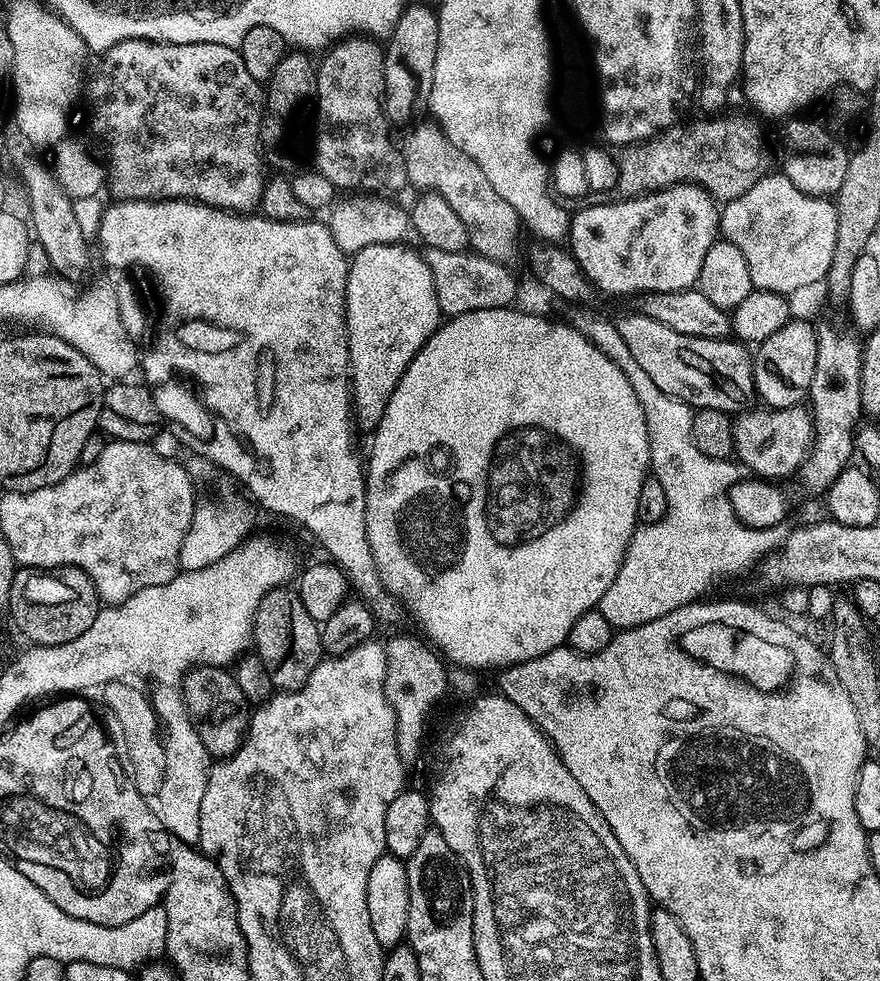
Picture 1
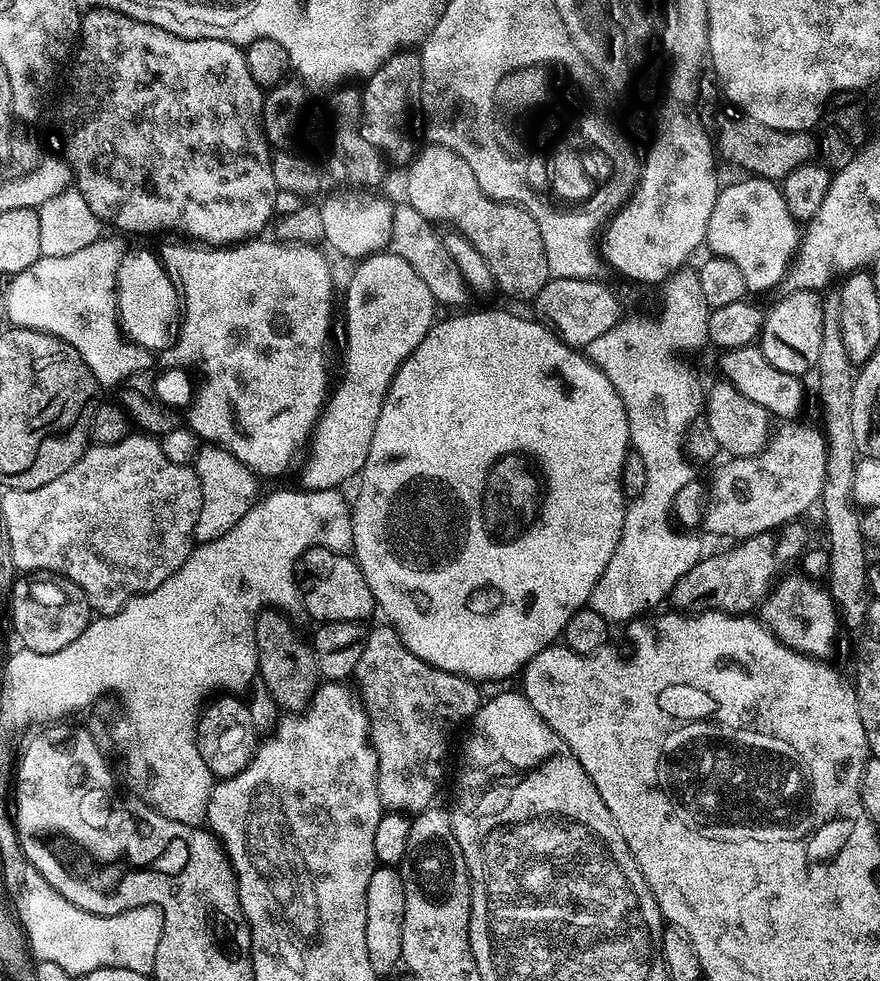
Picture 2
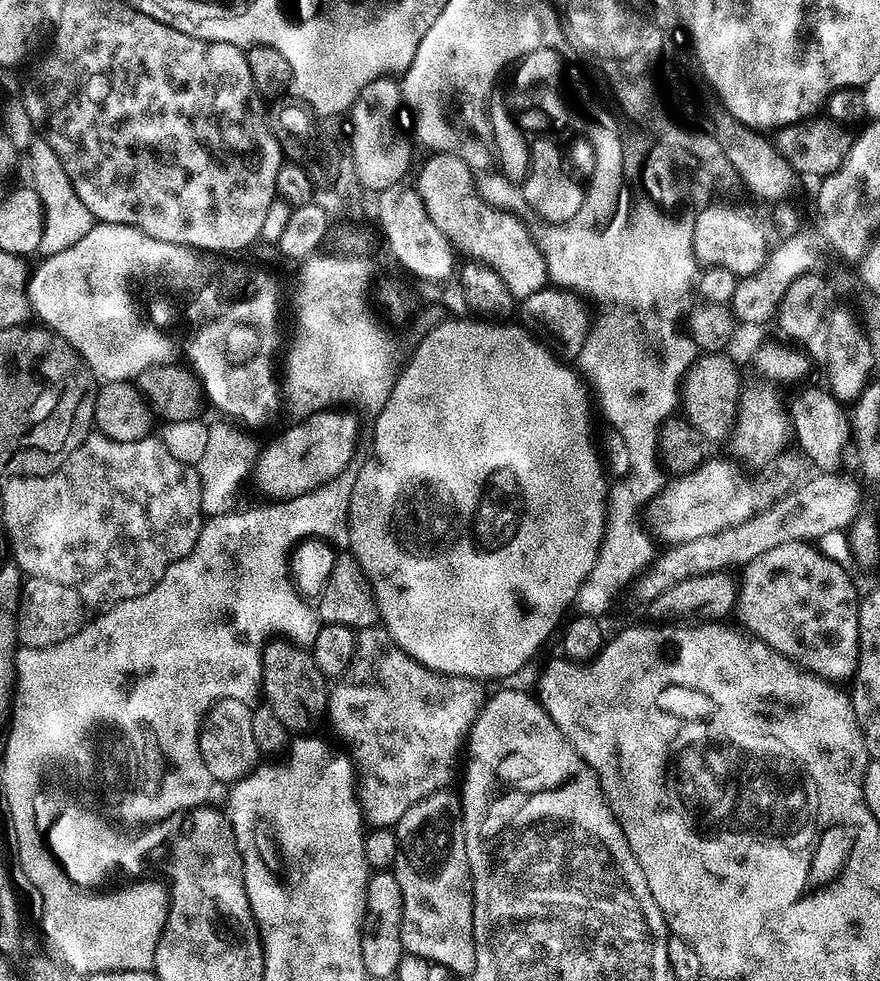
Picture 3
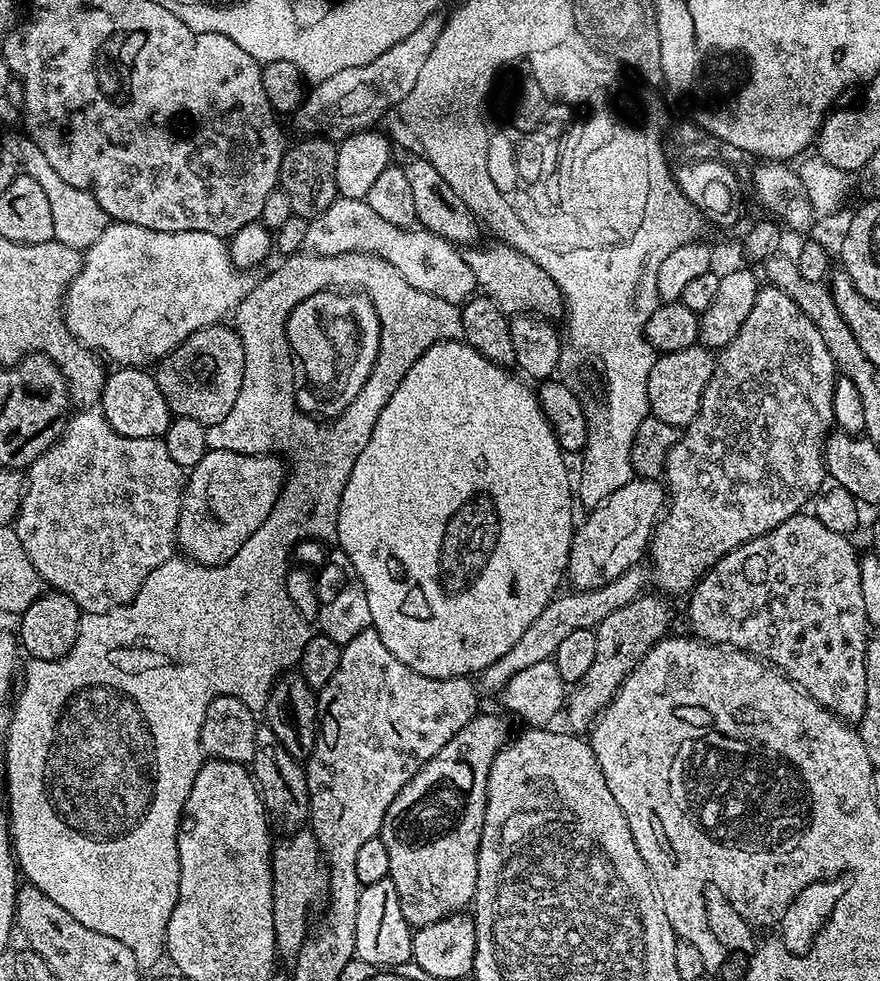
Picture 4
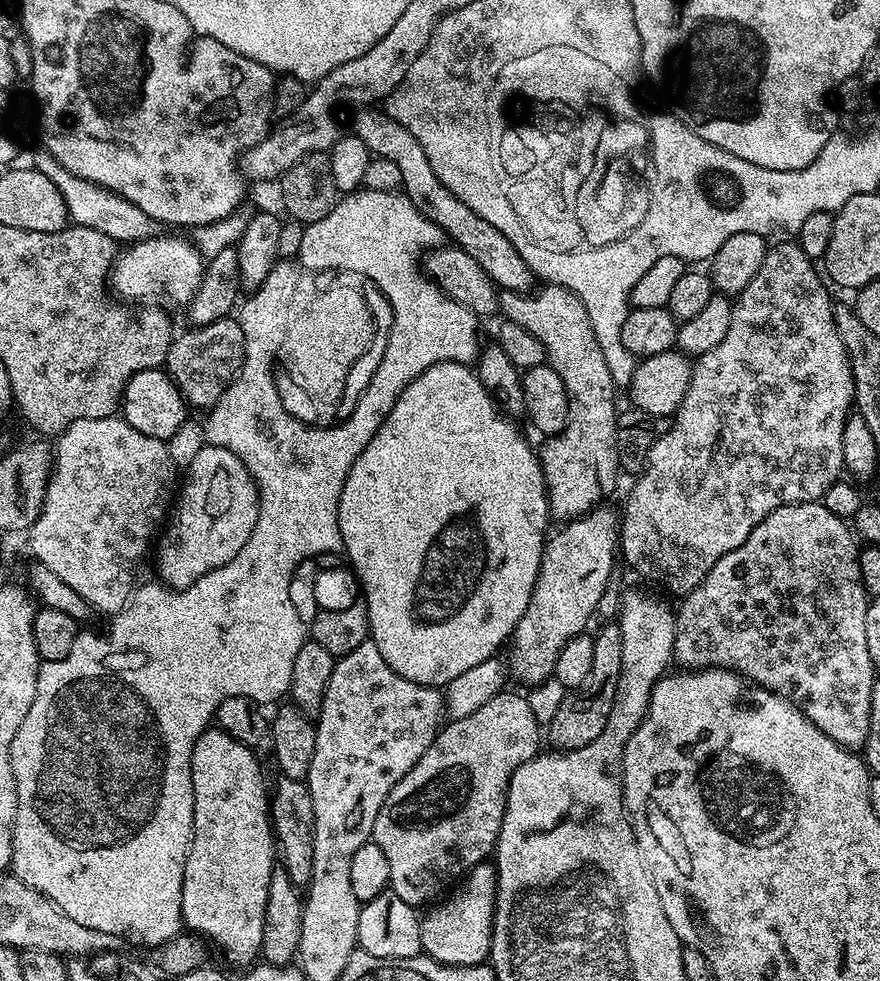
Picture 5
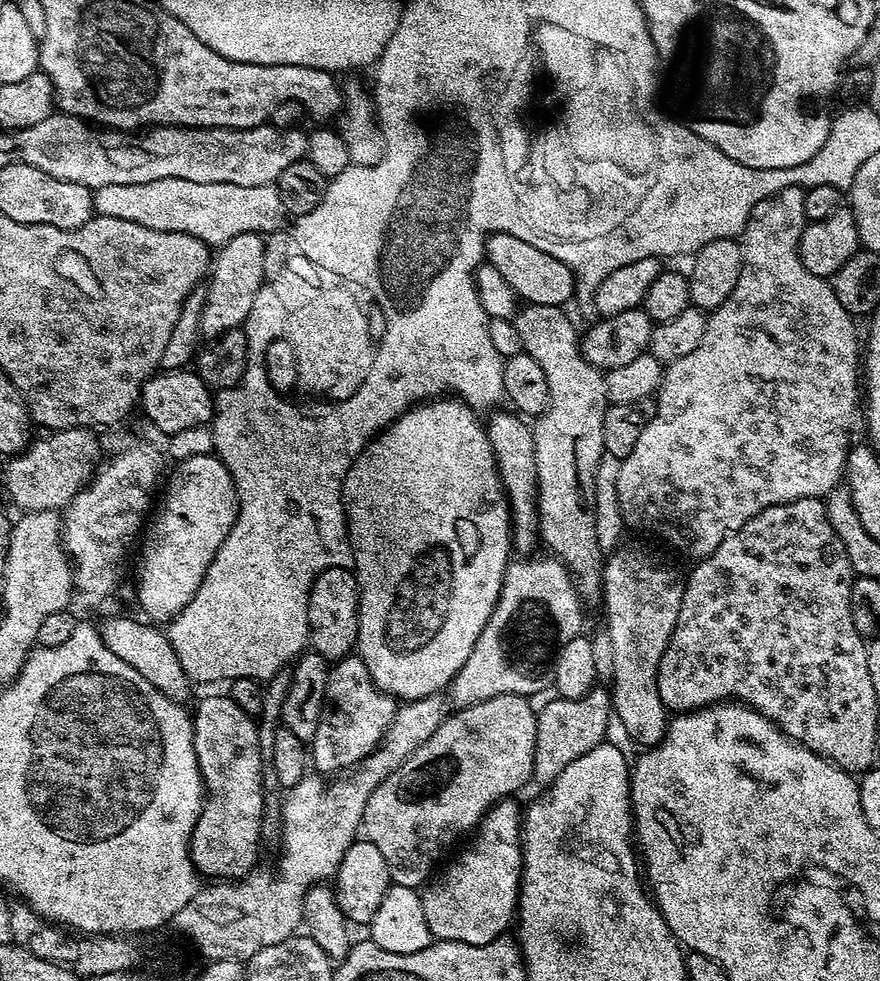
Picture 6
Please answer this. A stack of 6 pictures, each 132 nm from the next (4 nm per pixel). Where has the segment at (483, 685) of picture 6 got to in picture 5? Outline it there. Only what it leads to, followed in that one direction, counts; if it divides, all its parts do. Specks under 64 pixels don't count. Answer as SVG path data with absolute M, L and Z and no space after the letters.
M608 507L594 508L585 516L569 520L547 537L530 602L522 618L518 618L507 645L506 672L518 683L535 686L553 679L562 646L566 646L570 638L581 635L587 629L584 627L588 619L595 614L616 560L618 564L620 520L617 509L615 512Z

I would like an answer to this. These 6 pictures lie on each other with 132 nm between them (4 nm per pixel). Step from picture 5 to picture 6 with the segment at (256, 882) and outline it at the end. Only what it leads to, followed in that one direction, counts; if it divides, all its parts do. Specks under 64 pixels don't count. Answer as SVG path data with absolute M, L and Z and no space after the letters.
M231 695L224 696L208 696L200 705L197 706L196 712L191 713L192 718L192 745L194 746L194 754L196 755L196 764L200 768L200 779L204 781L204 791L206 799L203 808L200 810L200 817L192 831L192 864L196 867L197 873L201 877L214 876L210 878L223 878L228 882L235 882L248 875L257 867L256 859L262 853L262 845L260 842L260 827L262 826L262 814L264 813L264 779L262 778L262 750L258 742L258 730L256 729L257 721L250 715L246 714L246 710L242 710L242 706L238 706L232 701Z

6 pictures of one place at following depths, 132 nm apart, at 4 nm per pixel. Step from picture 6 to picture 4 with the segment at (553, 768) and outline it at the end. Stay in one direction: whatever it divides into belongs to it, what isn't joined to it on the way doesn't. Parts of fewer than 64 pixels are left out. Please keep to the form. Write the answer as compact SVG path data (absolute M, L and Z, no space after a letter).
M649 594L640 595L634 602L622 606L622 610L614 610L614 614L602 618L602 622L596 625L594 631L596 633L598 647L596 653L594 653L594 663L590 665L590 670L586 674L586 678L582 678L571 691L567 693L566 707L562 712L563 719L568 719L566 728L569 733L591 733L600 715L608 709L608 704L616 697L616 692L624 684L625 678L638 667L644 655L647 654L656 643L669 635L670 629L668 629L668 627L672 624L672 608L668 604L671 603L669 603L663 595L648 595Z

